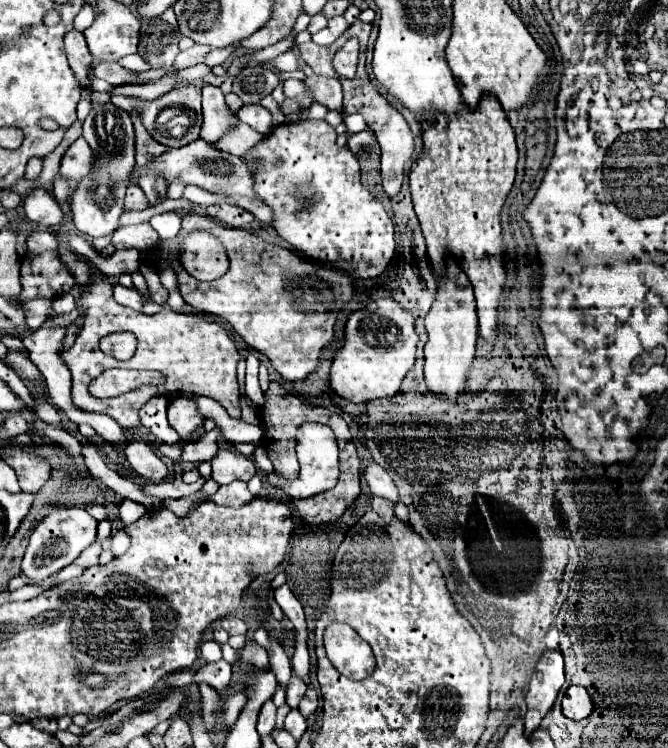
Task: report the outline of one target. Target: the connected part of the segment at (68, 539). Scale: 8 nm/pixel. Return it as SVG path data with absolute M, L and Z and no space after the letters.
M54 508L30 536L30 544L22 560L22 574L30 580L30 584L42 584L48 576L74 562L80 552L96 540L96 526L98 522L86 514L84 508Z

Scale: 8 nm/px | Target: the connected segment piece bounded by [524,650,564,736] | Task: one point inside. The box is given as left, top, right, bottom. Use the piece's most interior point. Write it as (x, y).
(549, 675)

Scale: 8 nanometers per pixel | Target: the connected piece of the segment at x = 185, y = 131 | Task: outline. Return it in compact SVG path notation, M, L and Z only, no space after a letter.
M190 84L182 88L174 88L168 94L148 102L140 98L128 98L128 96L112 96L112 104L126 110L126 112L136 112L142 118L144 128L148 134L168 146L168 148L182 148L194 140L200 138L200 128L202 128L202 106L200 106L200 88Z

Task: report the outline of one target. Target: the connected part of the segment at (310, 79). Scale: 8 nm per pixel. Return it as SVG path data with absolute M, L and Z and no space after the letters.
M312 74L312 76L306 76L304 82L312 90L316 102L324 104L328 110L342 112L342 88L340 88L340 80L336 76L326 78L326 76Z

